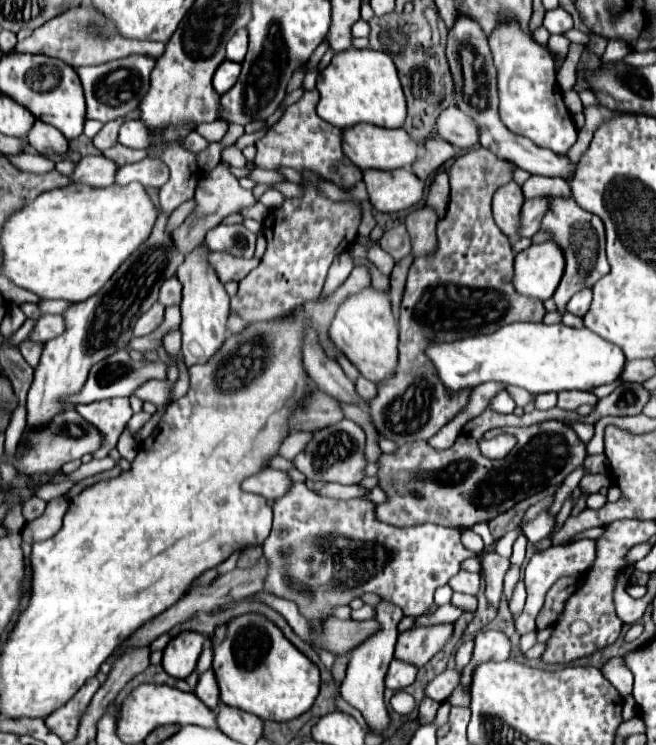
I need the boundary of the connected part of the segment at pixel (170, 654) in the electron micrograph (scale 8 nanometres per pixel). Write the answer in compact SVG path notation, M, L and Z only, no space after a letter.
M181 632L163 650L163 668L173 678L187 678L199 660L205 636L197 632Z

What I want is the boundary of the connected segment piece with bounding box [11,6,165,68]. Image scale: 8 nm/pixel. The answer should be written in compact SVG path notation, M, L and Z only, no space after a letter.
M77 6L69 8L67 12L51 18L43 26L35 28L29 38L23 42L17 42L17 46L11 52L25 52L25 54L45 54L51 58L59 58L65 64L79 68L79 66L91 66L91 64L103 64L109 60L125 58L127 54L147 54L147 56L161 56L165 52L165 44L157 42L139 42L139 40L125 40L121 38L107 20L103 20L97 12L93 12L89 6Z

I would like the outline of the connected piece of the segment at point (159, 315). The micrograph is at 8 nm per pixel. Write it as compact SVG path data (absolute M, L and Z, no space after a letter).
M155 304L149 312L145 312L141 318L139 318L139 322L135 324L135 336L145 336L145 334L149 334L149 332L153 332L159 324L161 324L161 320L163 320L163 306L161 304Z

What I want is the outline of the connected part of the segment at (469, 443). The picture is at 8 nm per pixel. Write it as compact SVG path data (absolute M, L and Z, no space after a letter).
M547 420L529 428L495 428L485 438L499 434L517 438L515 448L503 460L481 456L477 440L469 434L459 434L455 444L445 450L419 440L399 446L391 454L381 454L377 478L387 500L375 506L377 520L399 528L427 522L445 528L473 528L479 522L493 520L527 496L561 486L567 474L581 466L587 456L585 444L559 420Z

